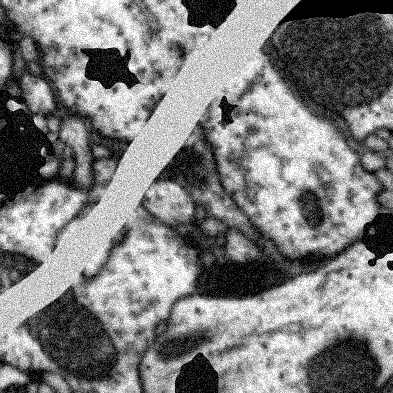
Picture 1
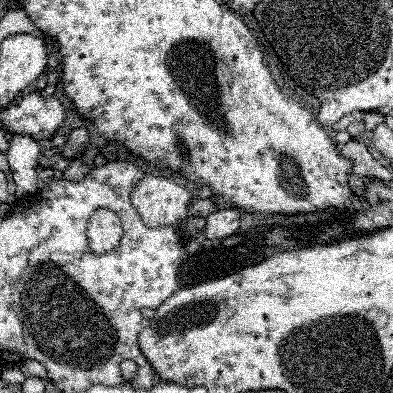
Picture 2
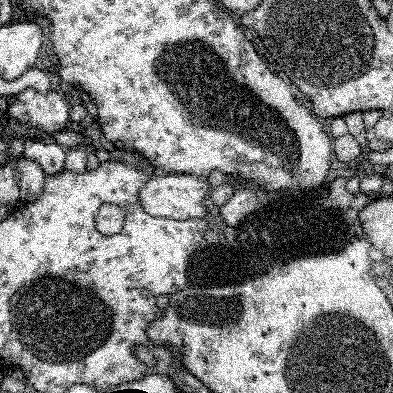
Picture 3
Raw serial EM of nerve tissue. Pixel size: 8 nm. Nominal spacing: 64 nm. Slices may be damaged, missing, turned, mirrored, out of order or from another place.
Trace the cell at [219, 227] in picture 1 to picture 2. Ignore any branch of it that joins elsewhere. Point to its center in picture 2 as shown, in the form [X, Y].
[205, 208]

